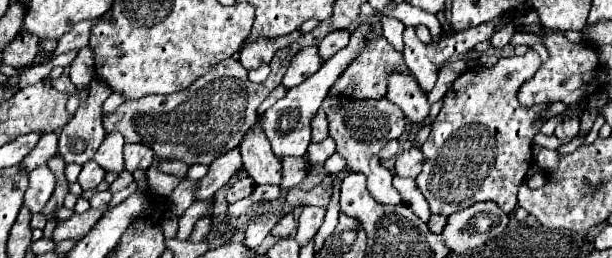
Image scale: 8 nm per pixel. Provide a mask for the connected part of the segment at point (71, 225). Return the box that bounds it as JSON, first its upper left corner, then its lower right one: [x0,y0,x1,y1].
[53,207,105,241]

